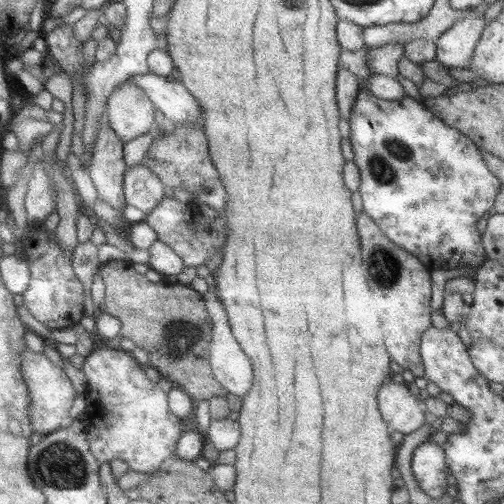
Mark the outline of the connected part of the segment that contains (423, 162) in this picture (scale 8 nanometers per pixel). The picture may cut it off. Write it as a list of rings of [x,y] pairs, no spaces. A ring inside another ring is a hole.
[[[367,47],[342,50],[338,56],[339,68],[351,71],[359,84],[348,118],[348,139],[354,154],[352,161],[359,171],[357,191],[361,195],[363,212],[395,246],[415,256],[430,271],[479,267],[486,260],[486,255],[477,232],[477,222],[485,211],[491,211],[500,188],[499,180],[489,172],[484,156],[472,140],[437,118],[423,101],[416,101],[408,95],[399,100],[382,100],[366,92],[364,80],[374,73],[366,66],[368,50]]]

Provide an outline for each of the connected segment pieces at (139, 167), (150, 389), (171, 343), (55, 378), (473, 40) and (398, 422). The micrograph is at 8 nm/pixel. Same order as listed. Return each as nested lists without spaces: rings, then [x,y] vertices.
[[[143,162],[132,167],[127,167],[123,173],[123,199],[129,206],[135,207],[143,214],[161,202],[165,196],[164,186],[159,182],[159,177]]]
[[[95,347],[83,360],[81,370],[86,378],[86,390],[82,397],[86,405],[82,418],[91,424],[87,426],[86,434],[88,449],[93,452],[99,465],[118,458],[125,462],[130,471],[151,474],[161,467],[163,460],[174,454],[176,442],[183,432],[183,420],[169,410],[167,393],[149,380],[143,369],[144,366],[137,363],[130,353],[120,348]]]
[[[111,260],[98,268],[104,284],[104,301],[98,311],[115,316],[121,322],[119,335],[129,338],[135,346],[148,354],[148,364],[157,369],[173,386],[183,389],[195,402],[207,400],[212,396],[228,393],[213,376],[210,367],[210,340],[212,321],[207,314],[202,294],[193,290],[189,284],[175,282],[150,282],[144,274],[137,273],[129,260]]]
[[[28,347],[22,352],[21,360],[21,374],[30,392],[30,419],[33,430],[44,436],[66,426],[70,422],[73,398],[77,395],[67,371],[53,364],[45,354]]]
[[[469,9],[434,42],[436,59],[448,68],[468,68],[474,48],[484,29],[483,14]]]
[[[390,379],[379,386],[376,401],[380,417],[385,421],[388,431],[405,435],[419,428],[423,422],[424,403],[409,393],[406,384]]]

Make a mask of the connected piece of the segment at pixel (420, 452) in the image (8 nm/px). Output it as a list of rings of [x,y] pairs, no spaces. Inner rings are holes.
[[[429,440],[422,442],[411,455],[410,468],[419,488],[432,499],[445,497],[449,469],[445,466],[442,445]]]

